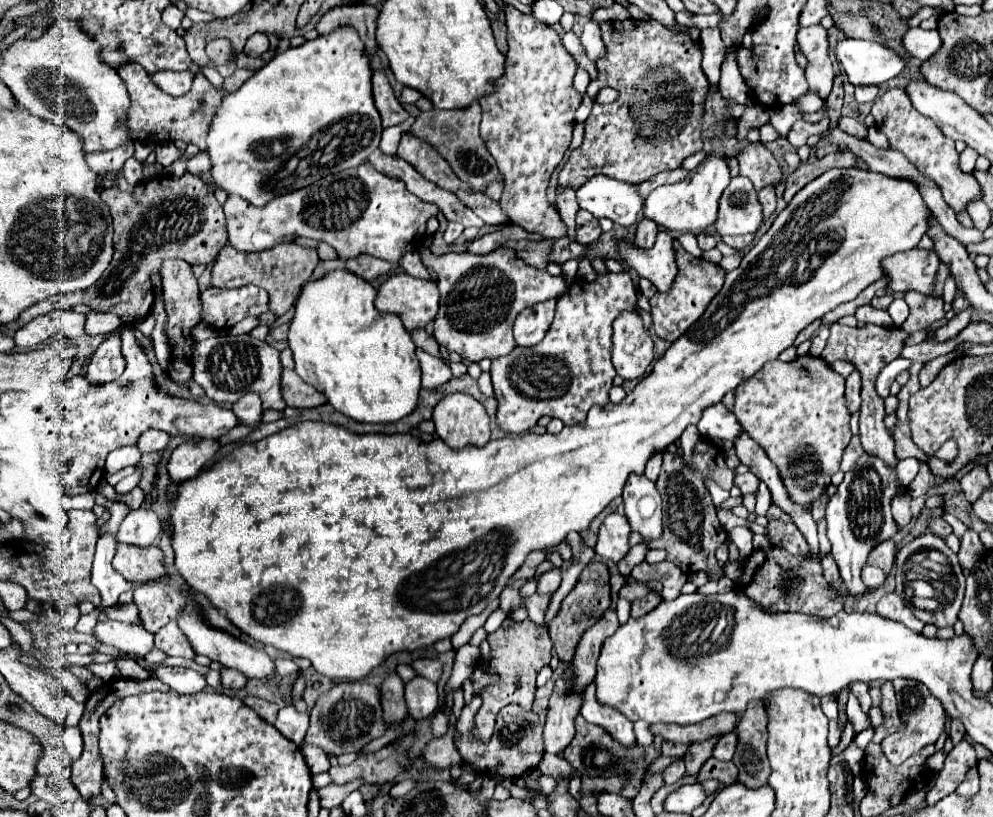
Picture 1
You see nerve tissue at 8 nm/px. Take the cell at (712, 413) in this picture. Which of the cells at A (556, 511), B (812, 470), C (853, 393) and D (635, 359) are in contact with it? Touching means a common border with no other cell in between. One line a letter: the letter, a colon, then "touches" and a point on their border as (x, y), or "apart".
A: touches (705, 409)
B: touches (737, 420)
C: apart
D: apart

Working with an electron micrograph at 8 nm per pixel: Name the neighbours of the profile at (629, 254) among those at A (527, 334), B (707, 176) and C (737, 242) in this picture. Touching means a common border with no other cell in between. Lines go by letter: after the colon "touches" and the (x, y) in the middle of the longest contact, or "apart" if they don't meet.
A: apart
B: touches (668, 232)
C: apart

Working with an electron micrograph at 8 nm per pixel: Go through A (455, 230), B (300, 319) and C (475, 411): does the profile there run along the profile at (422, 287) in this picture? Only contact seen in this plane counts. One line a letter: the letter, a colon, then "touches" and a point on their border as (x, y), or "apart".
A: apart
B: touches (388, 313)
C: apart

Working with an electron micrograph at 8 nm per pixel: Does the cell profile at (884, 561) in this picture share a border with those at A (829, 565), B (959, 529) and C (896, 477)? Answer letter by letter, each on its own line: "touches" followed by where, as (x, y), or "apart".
A: apart
B: apart
C: touches (875, 546)

